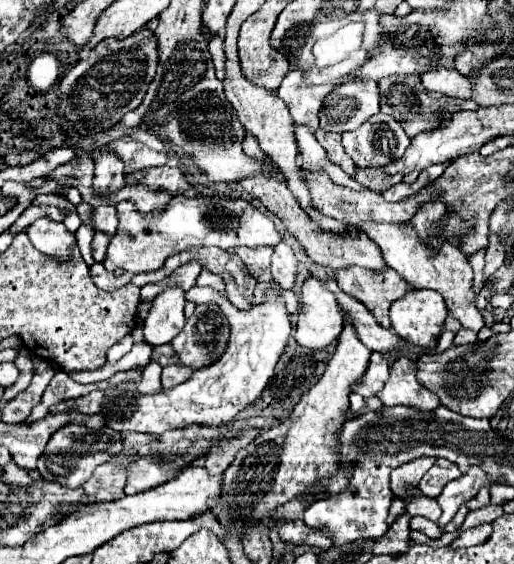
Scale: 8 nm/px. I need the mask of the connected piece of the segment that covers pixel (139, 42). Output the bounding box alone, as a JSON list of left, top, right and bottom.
[59,27,159,135]

